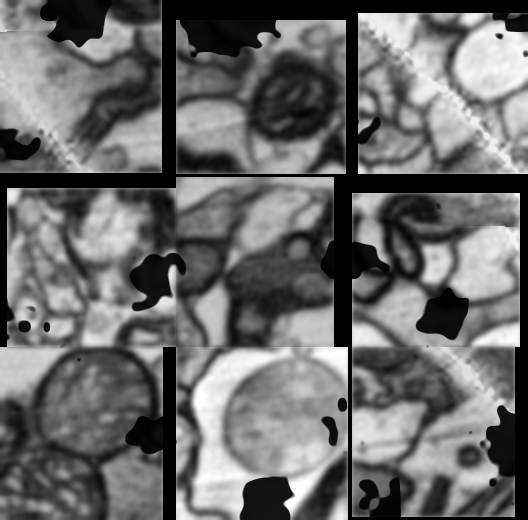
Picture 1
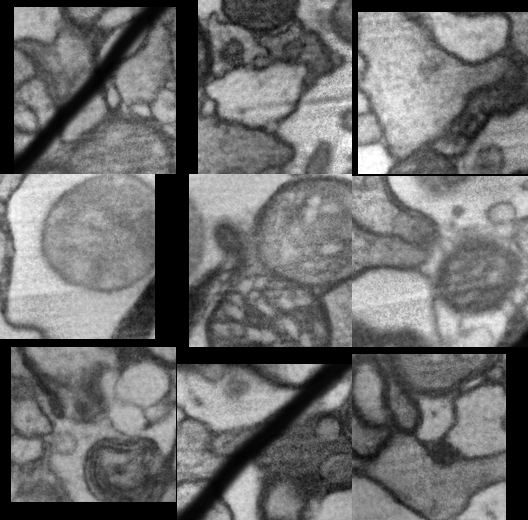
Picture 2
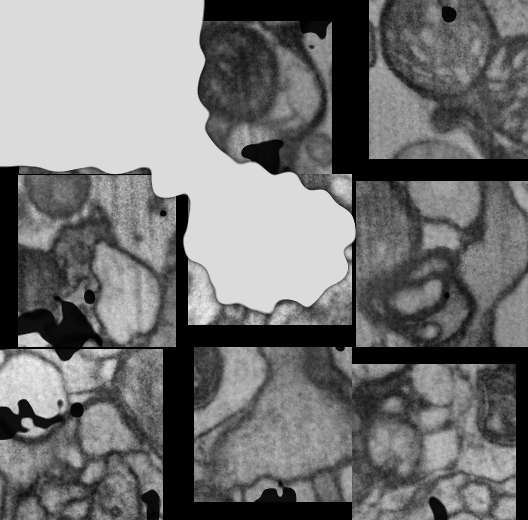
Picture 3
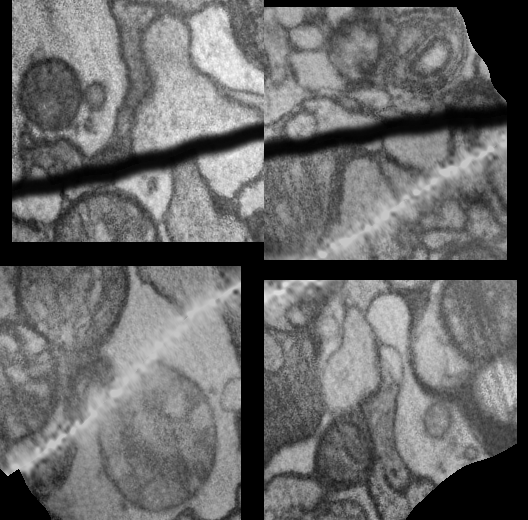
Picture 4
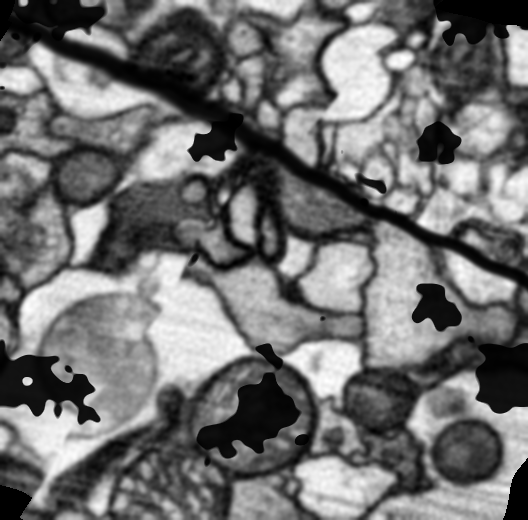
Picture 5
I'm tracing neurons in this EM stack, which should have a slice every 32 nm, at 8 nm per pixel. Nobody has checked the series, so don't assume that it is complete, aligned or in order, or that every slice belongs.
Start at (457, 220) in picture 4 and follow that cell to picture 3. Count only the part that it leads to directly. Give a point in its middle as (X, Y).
(53, 497)

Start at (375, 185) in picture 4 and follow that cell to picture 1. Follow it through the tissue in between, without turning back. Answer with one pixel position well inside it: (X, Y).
(452, 123)

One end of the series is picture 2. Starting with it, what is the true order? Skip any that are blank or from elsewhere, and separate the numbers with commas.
2, 1, 5, 3, 4

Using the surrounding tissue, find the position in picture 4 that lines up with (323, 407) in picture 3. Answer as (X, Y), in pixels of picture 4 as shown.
(157, 123)

